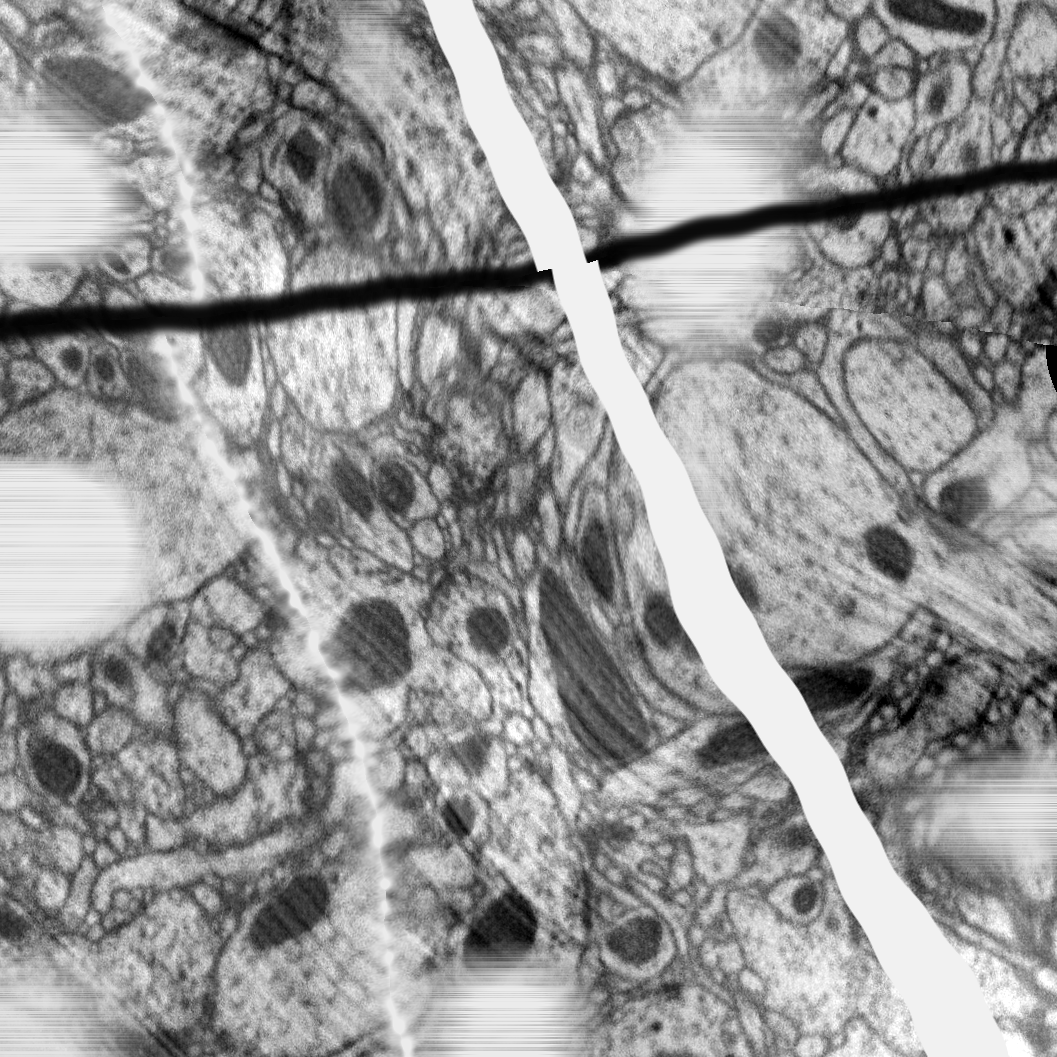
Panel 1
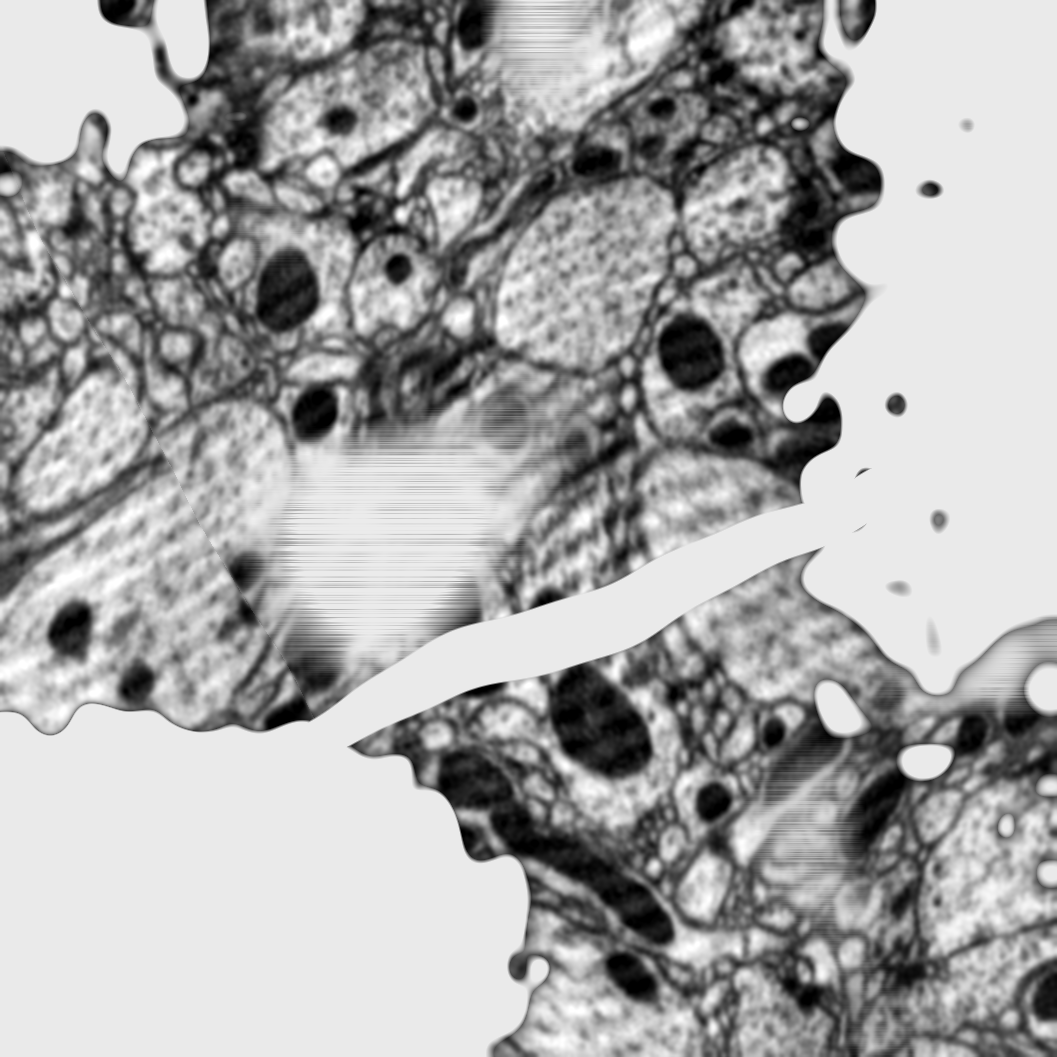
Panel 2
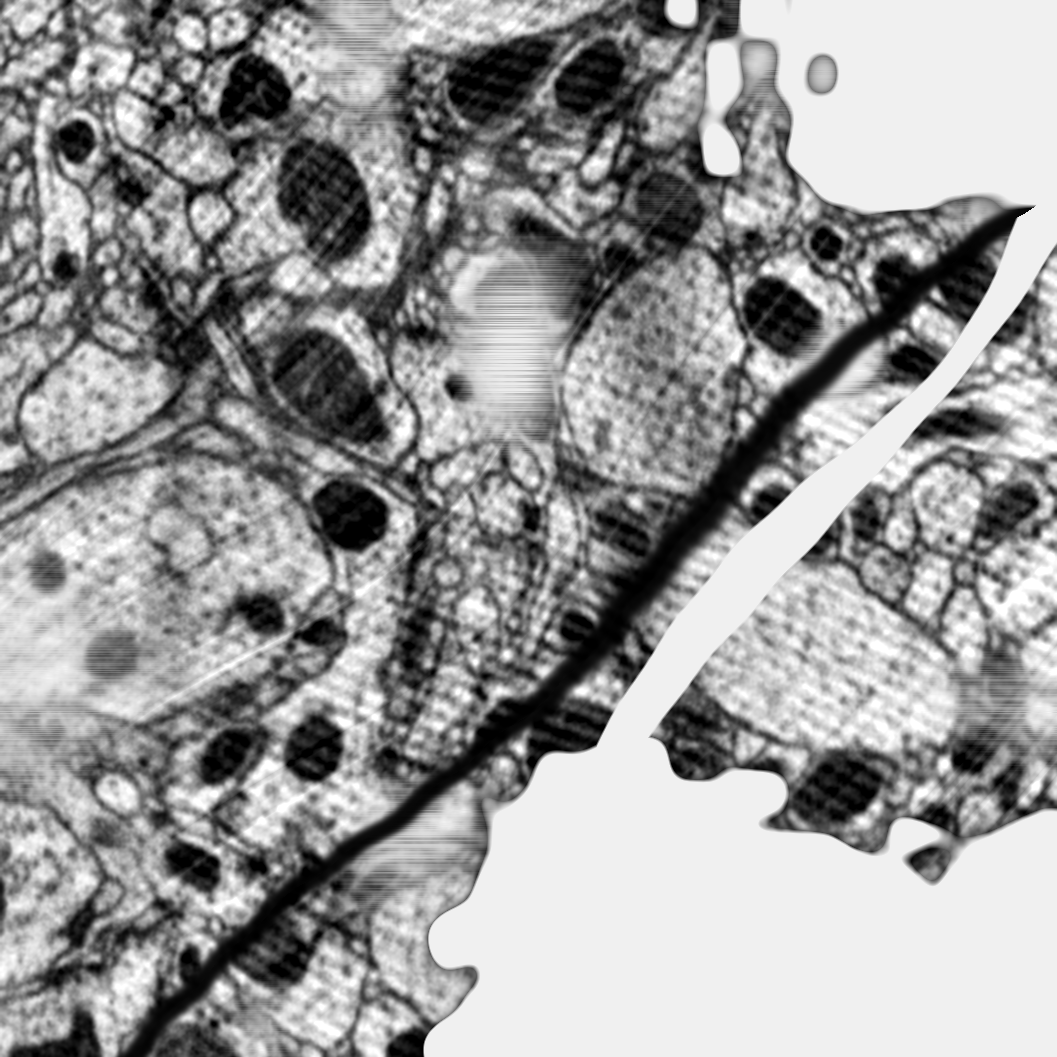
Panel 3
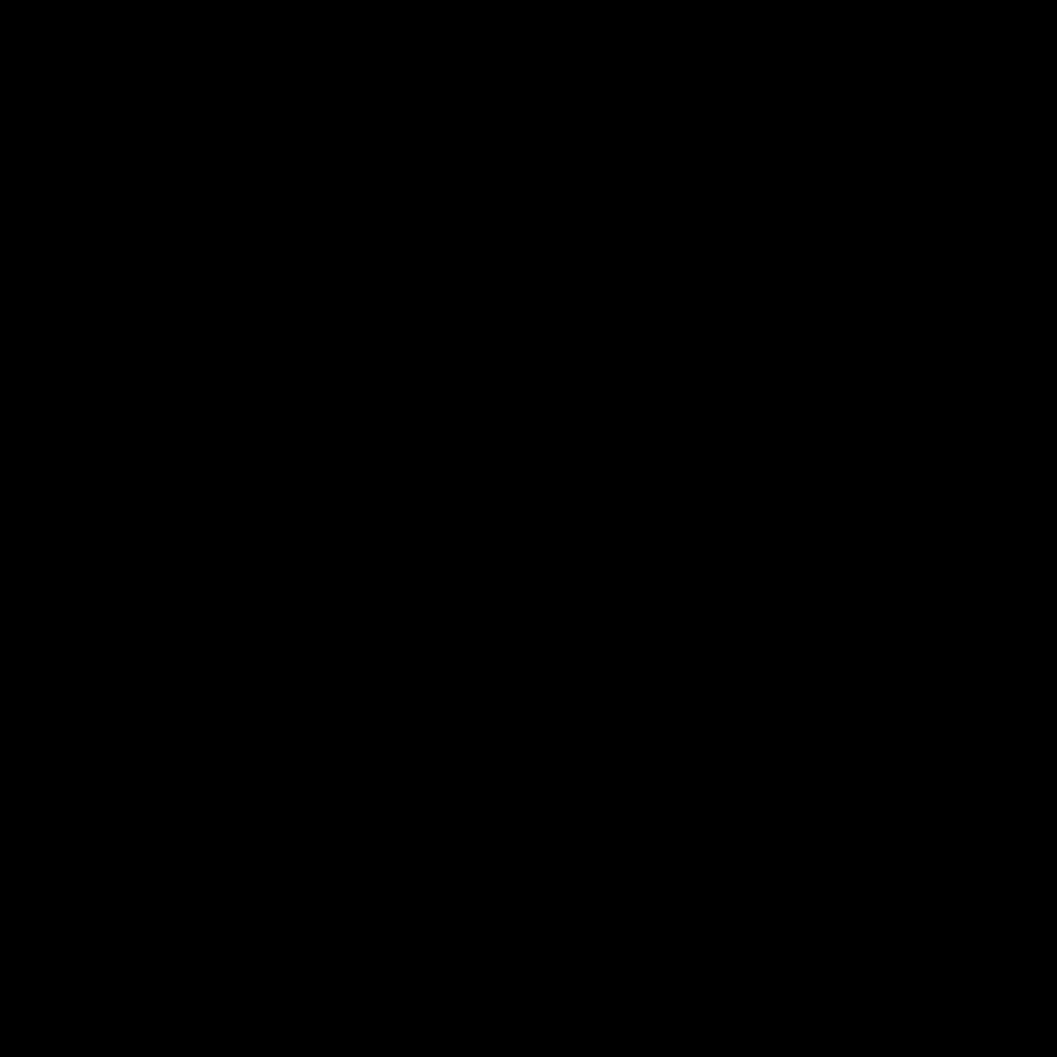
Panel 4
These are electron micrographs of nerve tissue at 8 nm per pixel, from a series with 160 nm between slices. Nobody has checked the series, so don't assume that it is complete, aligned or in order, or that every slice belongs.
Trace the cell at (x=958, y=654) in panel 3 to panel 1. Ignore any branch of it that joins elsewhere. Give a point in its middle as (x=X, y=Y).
(x=29, y=378)

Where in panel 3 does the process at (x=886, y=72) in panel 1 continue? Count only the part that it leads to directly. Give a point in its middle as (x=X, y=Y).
(x=147, y=78)

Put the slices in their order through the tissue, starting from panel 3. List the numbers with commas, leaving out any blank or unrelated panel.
3, 2, 1

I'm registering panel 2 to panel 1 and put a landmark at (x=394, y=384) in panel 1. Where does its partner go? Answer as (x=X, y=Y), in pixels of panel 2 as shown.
(x=497, y=326)

